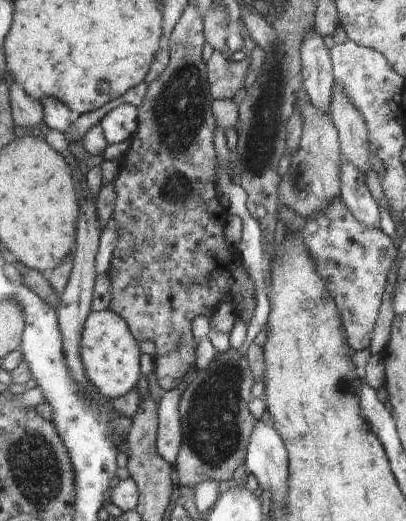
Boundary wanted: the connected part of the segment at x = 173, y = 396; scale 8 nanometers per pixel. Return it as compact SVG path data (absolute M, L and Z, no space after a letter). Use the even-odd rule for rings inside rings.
M187 379L180 382L178 389L162 391L160 402L157 403L158 427L155 441L158 453L170 464L174 465L180 444L182 428L179 416L179 399L188 387Z

